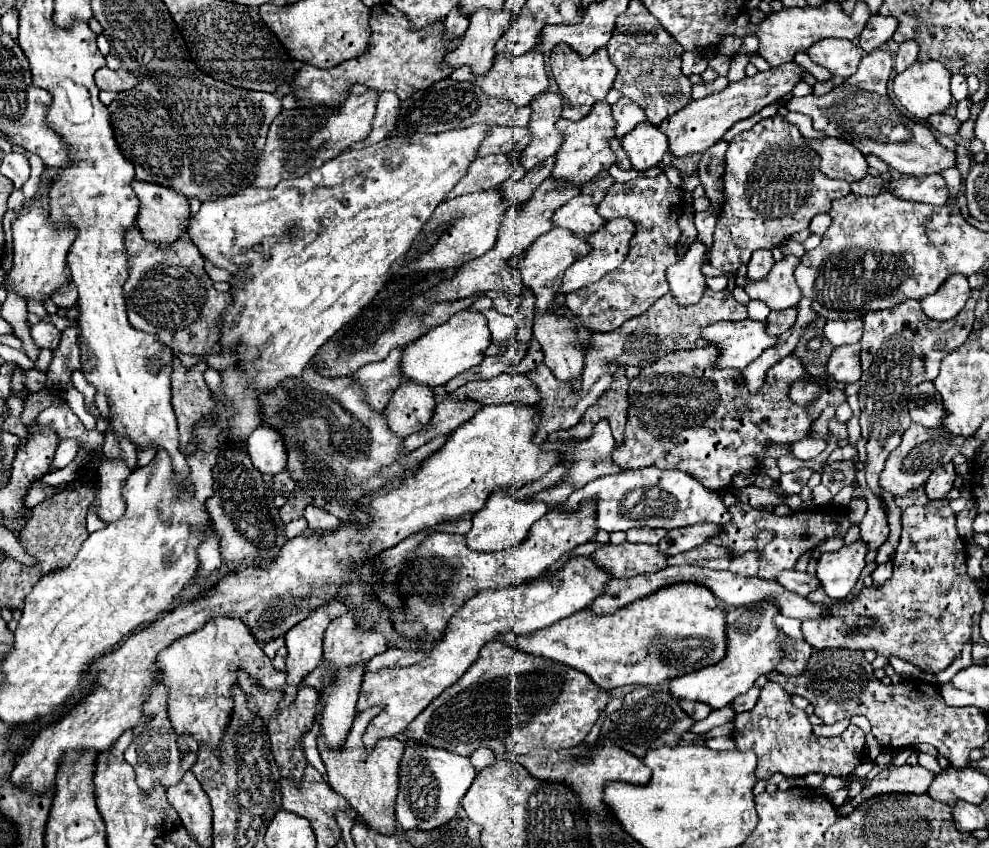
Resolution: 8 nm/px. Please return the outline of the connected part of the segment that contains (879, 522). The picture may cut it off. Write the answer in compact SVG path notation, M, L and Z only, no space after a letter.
M859 470L856 474L863 496L867 498L867 514L861 520L861 540L869 542L869 548L879 548L887 536L889 536L889 522L887 522L887 512L883 512L883 504L885 500L881 496L875 496L871 492L871 488L867 488L865 471Z

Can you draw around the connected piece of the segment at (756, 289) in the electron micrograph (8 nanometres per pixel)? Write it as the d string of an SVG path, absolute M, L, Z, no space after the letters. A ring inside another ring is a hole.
M785 256L783 260L775 262L771 272L763 280L747 280L745 292L753 300L763 300L771 310L783 310L793 308L799 304L803 294L799 292L799 286L795 284L795 268L799 266L799 258Z

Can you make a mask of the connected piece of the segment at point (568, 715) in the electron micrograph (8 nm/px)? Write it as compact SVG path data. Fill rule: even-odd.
M493 640L483 646L477 662L455 682L455 686L447 688L447 692L443 692L411 722L411 726L405 730L405 736L437 748L459 752L461 756L471 756L471 752L481 746L491 748L493 752L513 754L527 754L539 746L553 750L573 748L587 738L597 716L605 708L607 698L607 690L595 686L595 682L583 672L543 656L525 654L513 646L507 646L503 640Z

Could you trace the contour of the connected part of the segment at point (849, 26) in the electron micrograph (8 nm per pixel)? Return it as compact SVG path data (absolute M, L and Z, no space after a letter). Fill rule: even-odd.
M825 2L819 8L805 6L805 8L787 8L781 12L773 12L759 24L759 32L757 32L759 56L763 56L771 66L781 66L785 62L791 62L795 52L807 50L813 42L821 38L829 38L829 36L847 38L847 40L857 38L869 18L871 12L867 12L865 4L857 4L853 14L845 14L841 4L831 4L831 2Z

